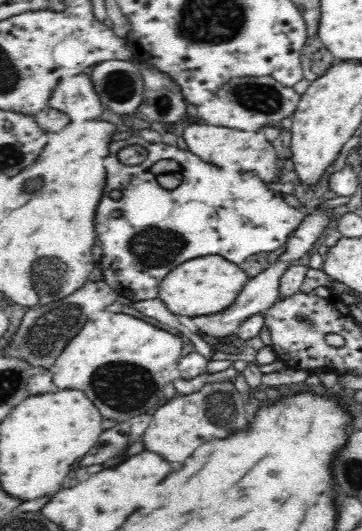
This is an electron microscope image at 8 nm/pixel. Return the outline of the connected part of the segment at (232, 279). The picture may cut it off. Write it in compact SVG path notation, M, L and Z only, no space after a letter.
M222 256L194 258L192 262L184 262L184 266L172 270L160 282L160 298L178 315L194 317L213 315L232 306L250 278L251 276L246 274L246 271L240 270L236 263L228 262Z

